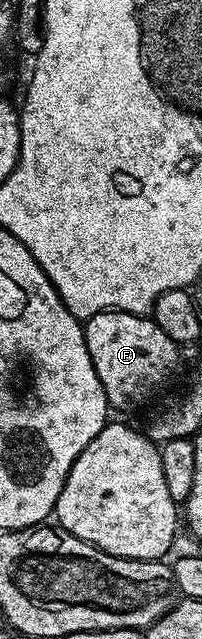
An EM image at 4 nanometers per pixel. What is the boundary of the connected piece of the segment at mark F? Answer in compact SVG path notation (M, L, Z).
M117 311L97 313L85 321L84 332L92 367L96 367L106 400L113 408L134 409L152 400L178 365L180 347L149 316Z

